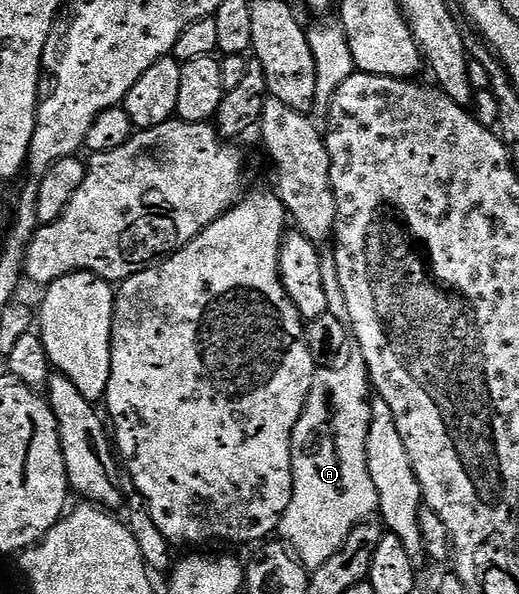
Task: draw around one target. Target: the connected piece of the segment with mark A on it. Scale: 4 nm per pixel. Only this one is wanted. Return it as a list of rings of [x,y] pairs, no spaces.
[[[359,356],[353,358],[353,362],[345,361],[343,364],[337,364],[331,368],[317,369],[316,379],[308,393],[304,411],[292,433],[292,499],[290,500],[290,508],[286,508],[280,521],[278,534],[290,547],[292,553],[299,558],[300,563],[309,571],[317,570],[322,564],[326,564],[326,560],[330,560],[330,556],[334,556],[334,552],[338,552],[338,548],[342,548],[346,536],[350,536],[353,528],[360,522],[369,521],[378,510],[378,492],[374,488],[374,480],[370,480],[370,468],[366,460],[366,436],[370,432],[370,420],[372,419],[368,365]]]

